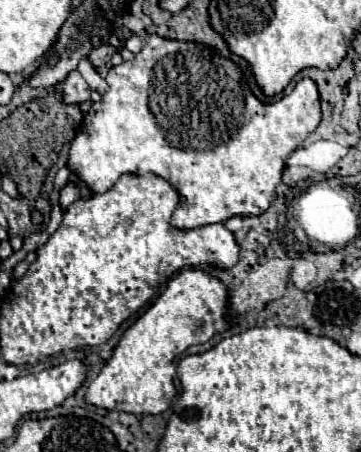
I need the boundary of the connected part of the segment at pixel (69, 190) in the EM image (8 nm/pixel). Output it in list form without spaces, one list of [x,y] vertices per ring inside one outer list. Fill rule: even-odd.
[[[67,183],[60,191],[59,203],[63,212],[67,206],[79,198],[79,191],[74,183]]]

